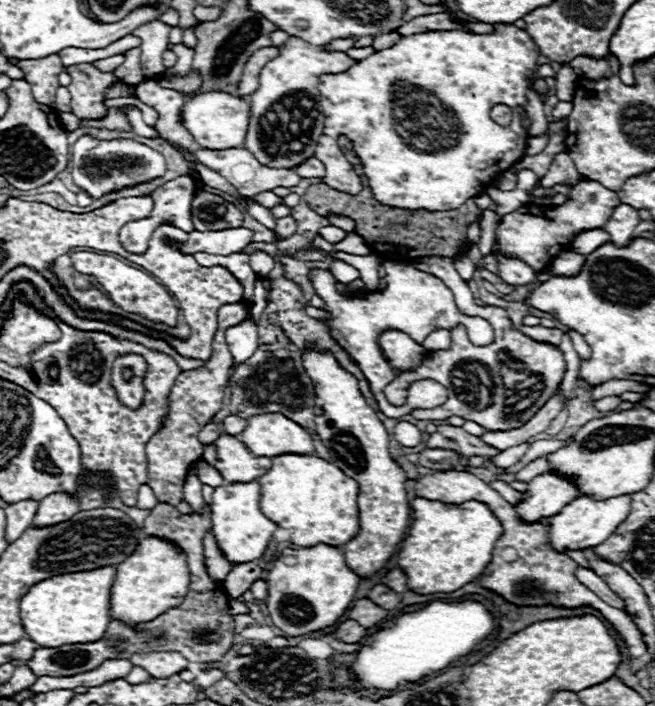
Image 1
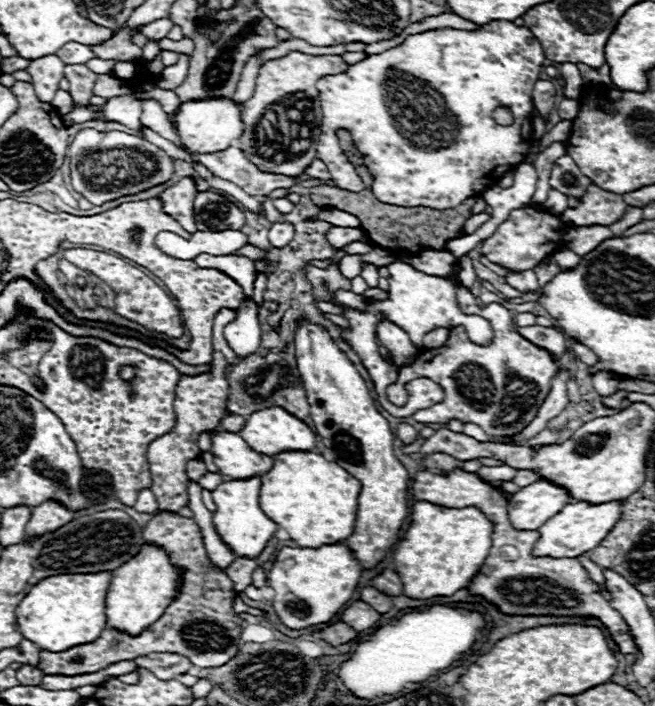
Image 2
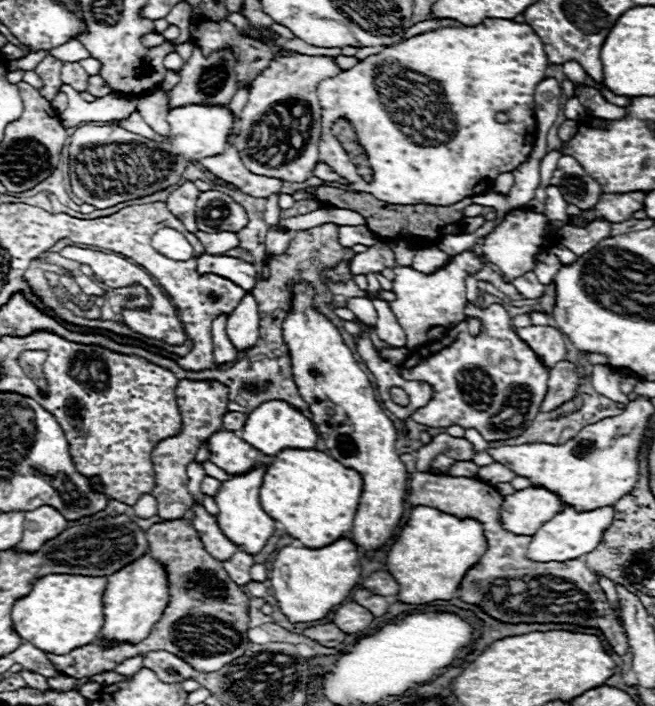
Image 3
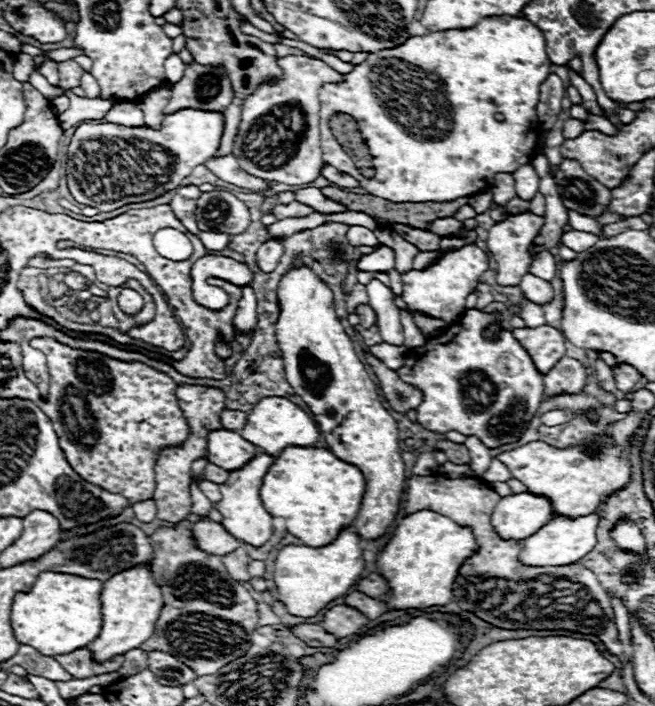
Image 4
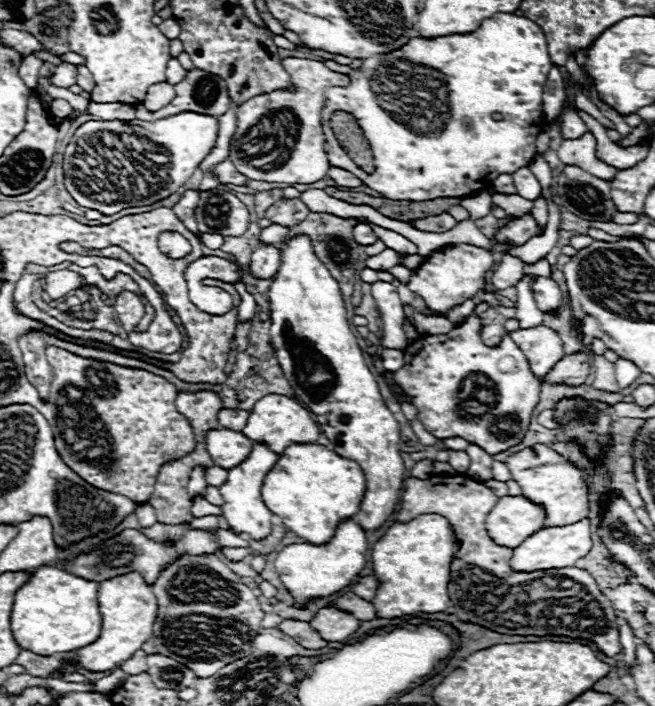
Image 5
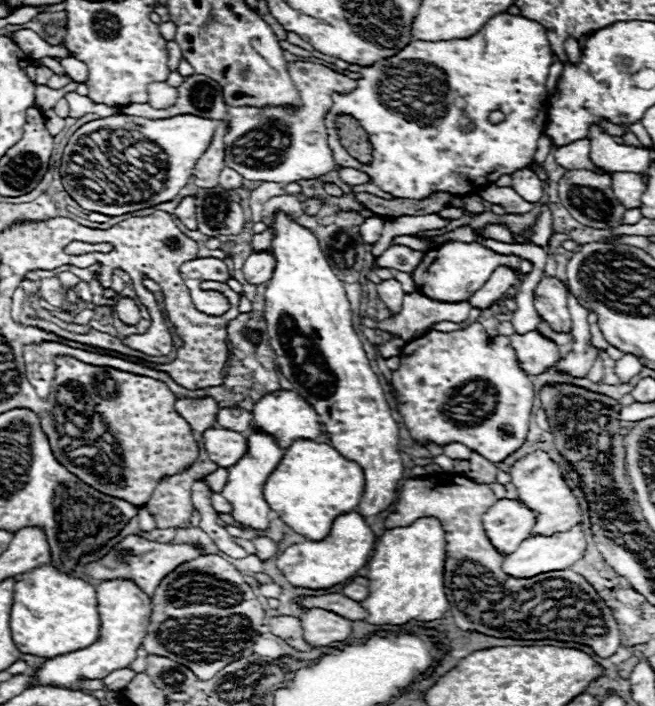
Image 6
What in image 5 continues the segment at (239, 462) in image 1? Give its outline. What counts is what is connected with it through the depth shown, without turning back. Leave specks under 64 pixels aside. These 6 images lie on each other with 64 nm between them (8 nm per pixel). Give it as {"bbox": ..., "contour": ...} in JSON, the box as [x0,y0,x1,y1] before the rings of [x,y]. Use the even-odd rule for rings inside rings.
{"bbox":[206,428,252,470],"contour":[[[228,428],[208,430],[206,450],[216,466],[228,470],[248,458],[248,452],[252,450],[252,440],[248,440],[242,432],[234,432]]]}

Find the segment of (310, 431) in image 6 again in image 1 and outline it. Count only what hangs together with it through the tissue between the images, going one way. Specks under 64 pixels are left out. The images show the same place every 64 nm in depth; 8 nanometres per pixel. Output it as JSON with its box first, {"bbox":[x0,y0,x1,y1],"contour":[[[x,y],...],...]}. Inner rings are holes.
{"bbox":[236,412,314,454],"contour":[[[280,412],[256,414],[248,418],[248,426],[236,438],[244,440],[252,454],[314,454],[314,440],[300,424]]]}

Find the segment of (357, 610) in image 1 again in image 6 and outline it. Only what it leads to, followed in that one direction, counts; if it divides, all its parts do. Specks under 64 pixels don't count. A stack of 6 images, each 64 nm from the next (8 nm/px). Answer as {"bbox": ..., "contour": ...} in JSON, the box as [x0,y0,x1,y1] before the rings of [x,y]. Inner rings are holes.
{"bbox":[298,608,352,648],"contour":[[[310,608],[298,618],[304,630],[304,640],[314,648],[328,646],[332,642],[342,642],[352,632],[348,618],[342,618],[322,608]]]}

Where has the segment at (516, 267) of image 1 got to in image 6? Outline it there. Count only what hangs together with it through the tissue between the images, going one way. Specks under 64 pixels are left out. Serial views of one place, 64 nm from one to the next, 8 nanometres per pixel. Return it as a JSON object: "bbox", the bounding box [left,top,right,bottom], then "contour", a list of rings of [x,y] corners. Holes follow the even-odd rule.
{"bbox":[534,278,572,332],"contour":[[[542,278],[534,290],[534,308],[554,332],[570,332],[572,318],[566,306],[566,288],[556,278]]]}

